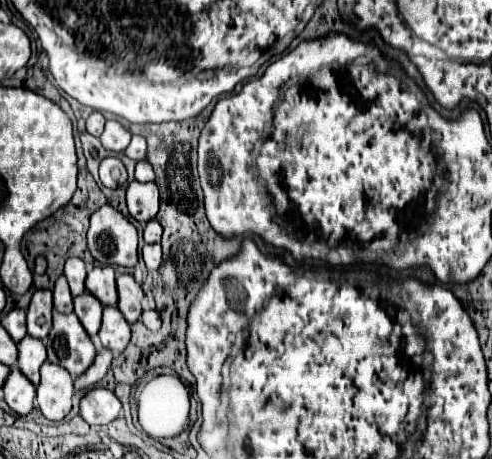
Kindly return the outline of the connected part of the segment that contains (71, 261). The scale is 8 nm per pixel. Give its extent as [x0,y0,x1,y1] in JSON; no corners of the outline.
[64,258,86,296]

